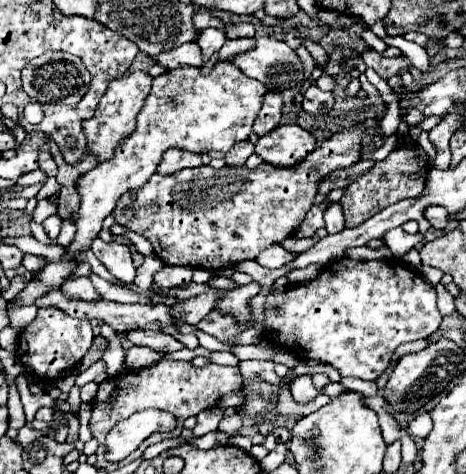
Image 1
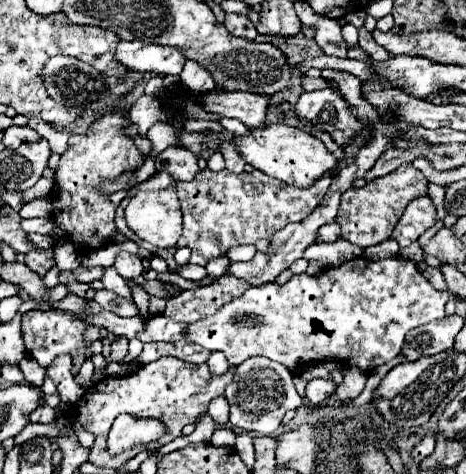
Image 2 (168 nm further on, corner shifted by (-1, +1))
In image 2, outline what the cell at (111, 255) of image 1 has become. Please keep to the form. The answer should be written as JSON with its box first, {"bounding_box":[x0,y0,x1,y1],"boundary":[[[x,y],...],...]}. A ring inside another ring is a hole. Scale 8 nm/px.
{"bounding_box":[115,252,143,280],"boundary":[[[121,252],[121,254],[117,256],[115,268],[119,270],[119,274],[121,274],[125,280],[137,278],[137,276],[143,272],[141,258],[139,258],[137,254],[129,254],[129,252]]]}

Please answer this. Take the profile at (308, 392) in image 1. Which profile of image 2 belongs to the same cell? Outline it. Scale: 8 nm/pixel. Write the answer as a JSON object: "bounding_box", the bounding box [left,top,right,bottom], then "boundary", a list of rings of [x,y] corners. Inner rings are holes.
{"bounding_box":[307,378,337,404],"boundary":[[[323,378],[311,380],[307,384],[307,398],[311,404],[321,404],[327,398],[331,398],[335,394],[335,390],[337,390],[337,384],[331,378],[329,380],[323,380]]]}

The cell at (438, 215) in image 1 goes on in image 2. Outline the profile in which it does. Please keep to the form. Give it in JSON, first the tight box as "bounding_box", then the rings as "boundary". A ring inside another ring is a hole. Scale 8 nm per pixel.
{"bounding_box":[391,196,435,246],"boundary":[[[419,196],[407,204],[391,238],[397,240],[399,246],[409,246],[433,224],[435,224],[435,206],[429,200],[429,196]]]}

